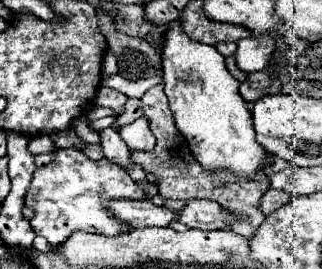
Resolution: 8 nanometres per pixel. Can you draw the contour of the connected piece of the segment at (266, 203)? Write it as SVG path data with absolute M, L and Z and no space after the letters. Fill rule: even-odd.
M268 190L264 196L262 196L262 200L260 200L260 208L262 208L262 212L264 214L272 214L274 210L278 210L278 208L282 208L284 204L288 204L292 198L284 192L284 190Z

